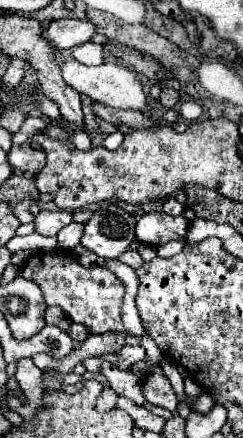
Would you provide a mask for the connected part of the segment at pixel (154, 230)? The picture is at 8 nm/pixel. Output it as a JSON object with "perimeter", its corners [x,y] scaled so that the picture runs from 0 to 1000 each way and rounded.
{"perimeter":[[[605,484],[564,507],[564,548],[613,562],[671,562],[704,548],[761,548],[778,502],[679,484]]]}

